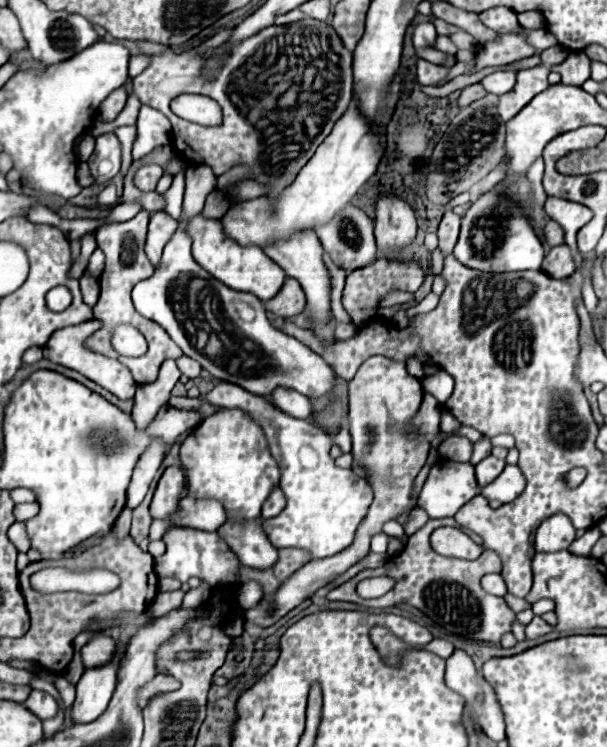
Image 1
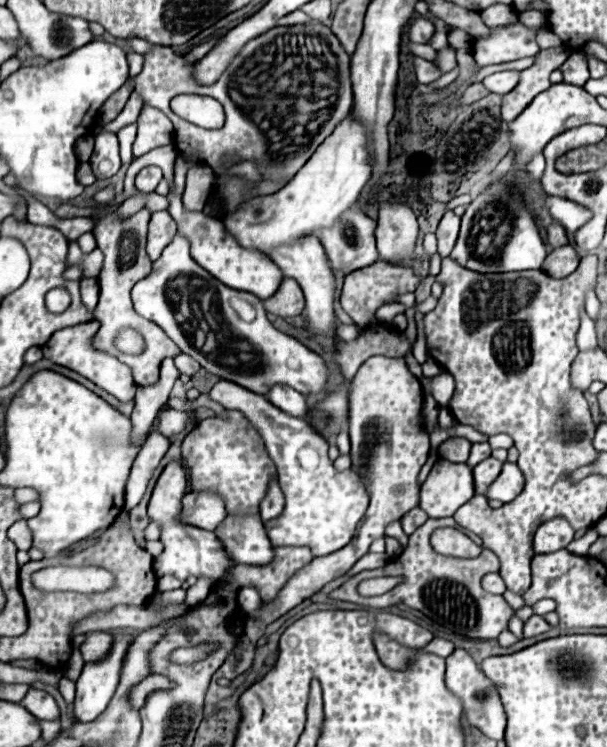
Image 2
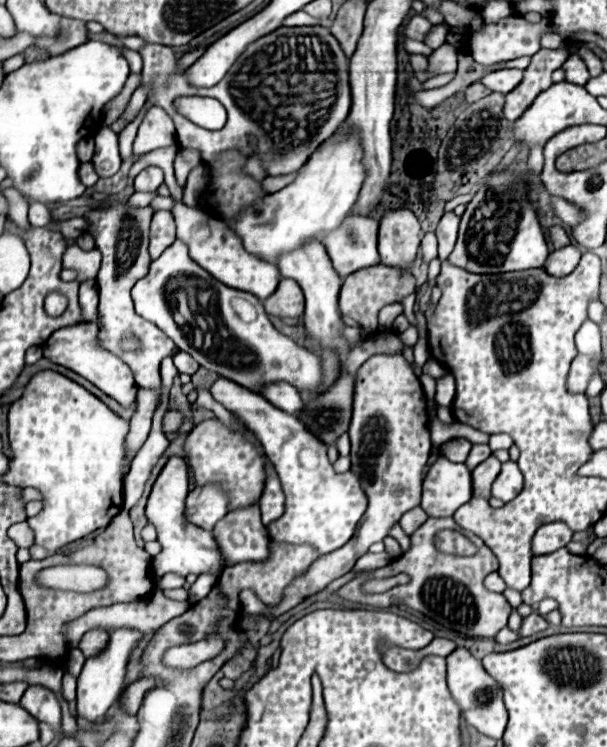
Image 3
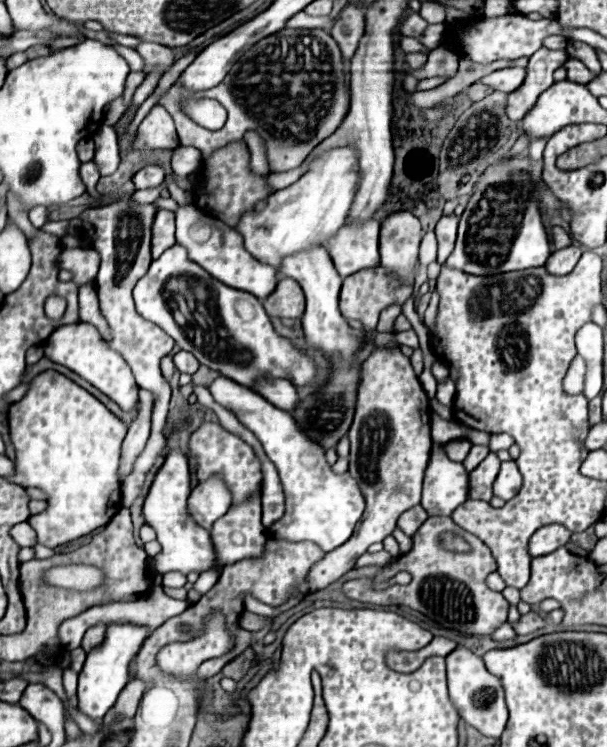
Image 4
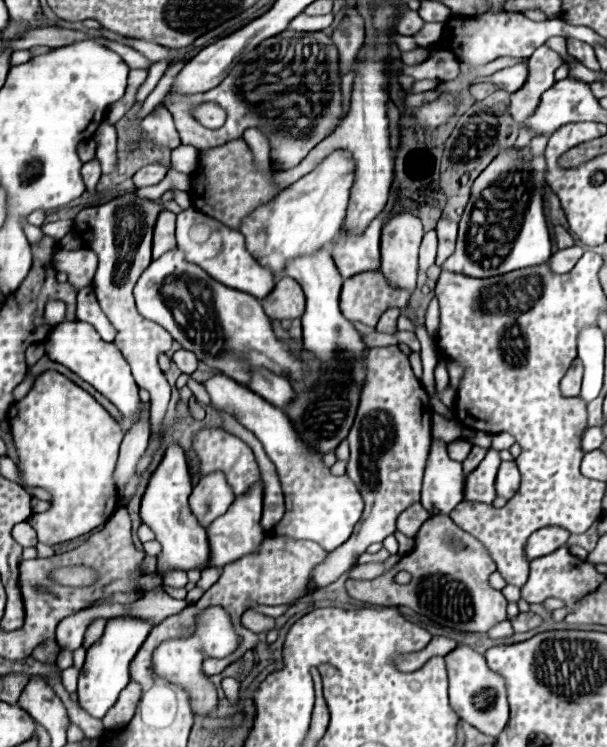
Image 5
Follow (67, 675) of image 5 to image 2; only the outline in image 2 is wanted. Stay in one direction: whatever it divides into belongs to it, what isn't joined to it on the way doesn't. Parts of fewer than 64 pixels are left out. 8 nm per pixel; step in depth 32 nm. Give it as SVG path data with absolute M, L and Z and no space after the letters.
M63 676L58 684L58 690L67 704L71 704L75 700L76 684L66 676Z

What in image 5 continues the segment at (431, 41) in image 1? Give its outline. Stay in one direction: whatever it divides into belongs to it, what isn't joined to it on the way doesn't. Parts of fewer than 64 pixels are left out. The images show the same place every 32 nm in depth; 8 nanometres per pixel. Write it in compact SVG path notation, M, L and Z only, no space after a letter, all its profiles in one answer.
M414 10L402 12L396 20L396 32L402 36L414 36L418 34L418 30L422 30L422 26L424 26L424 20Z

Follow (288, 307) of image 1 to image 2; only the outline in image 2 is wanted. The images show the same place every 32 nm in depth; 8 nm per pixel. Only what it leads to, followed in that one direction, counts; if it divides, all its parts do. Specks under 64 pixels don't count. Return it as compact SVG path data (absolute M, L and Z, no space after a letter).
M284 278L278 292L272 298L264 300L264 306L270 314L282 316L282 318L298 316L304 310L304 294L296 280Z

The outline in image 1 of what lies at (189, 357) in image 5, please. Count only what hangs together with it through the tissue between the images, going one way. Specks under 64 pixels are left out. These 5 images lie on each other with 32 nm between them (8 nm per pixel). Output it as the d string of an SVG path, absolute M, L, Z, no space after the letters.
M188 356L178 358L178 360L176 360L176 364L178 364L178 368L180 368L182 376L186 376L186 378L190 378L190 380L198 378L198 374L200 374L200 370L202 370L202 366L200 366L196 360L188 358Z

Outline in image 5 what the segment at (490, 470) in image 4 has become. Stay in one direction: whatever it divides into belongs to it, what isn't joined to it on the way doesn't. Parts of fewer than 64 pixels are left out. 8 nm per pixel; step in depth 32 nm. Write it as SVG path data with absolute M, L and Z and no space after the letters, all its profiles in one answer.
M488 448L488 454L482 460L482 464L474 472L470 472L470 476L466 476L466 500L468 502L492 504L492 500L496 498L494 480L496 480L500 462L502 460L498 456L498 450Z

